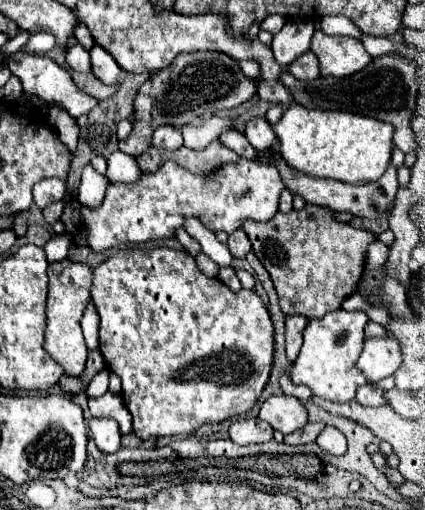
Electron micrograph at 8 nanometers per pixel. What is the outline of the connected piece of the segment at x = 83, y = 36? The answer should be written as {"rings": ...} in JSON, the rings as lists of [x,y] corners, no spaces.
{"rings":[[[78,23],[78,29],[74,31],[74,37],[78,39],[78,43],[80,43],[86,51],[90,51],[90,47],[94,47],[94,39],[92,39],[92,35],[82,27],[82,23]]]}

